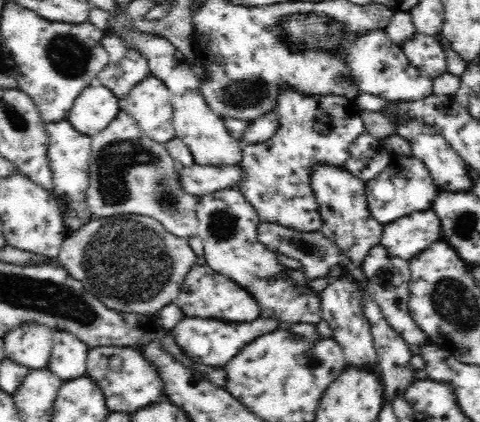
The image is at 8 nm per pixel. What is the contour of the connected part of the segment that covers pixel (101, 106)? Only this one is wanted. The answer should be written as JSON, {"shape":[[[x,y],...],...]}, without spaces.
{"shape":[[[90,84],[74,100],[66,119],[78,133],[93,137],[116,118],[118,100],[110,88]]]}

